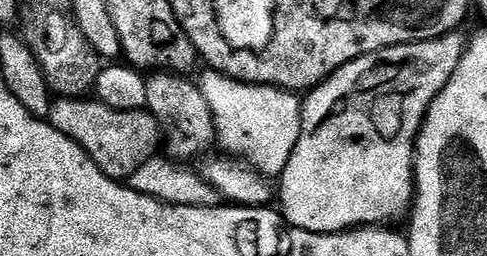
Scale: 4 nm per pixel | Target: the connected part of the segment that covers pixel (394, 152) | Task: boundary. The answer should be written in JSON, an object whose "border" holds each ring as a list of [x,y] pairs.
{"border":[[[452,31],[430,41],[403,43],[366,53],[338,69],[302,99],[302,117],[298,141],[286,169],[278,177],[278,204],[291,226],[334,235],[342,231],[377,225],[392,225],[395,219],[409,214],[416,190],[416,136],[424,124],[428,107],[446,89],[462,53],[466,39],[460,31]]]}

